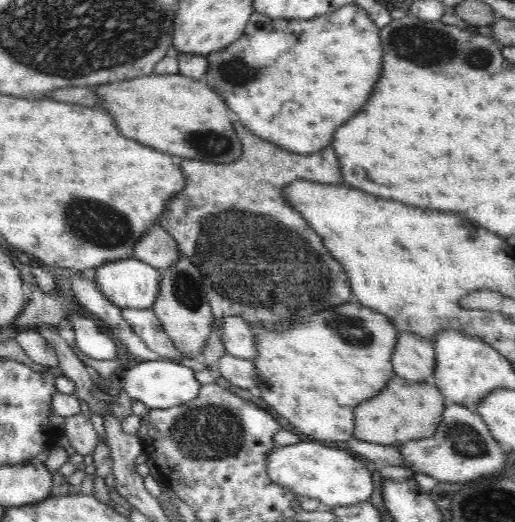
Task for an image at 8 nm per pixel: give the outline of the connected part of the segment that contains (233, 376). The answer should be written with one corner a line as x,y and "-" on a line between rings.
227,353
220,358
218,374
241,388
255,388
259,384
259,373
252,360
237,358

